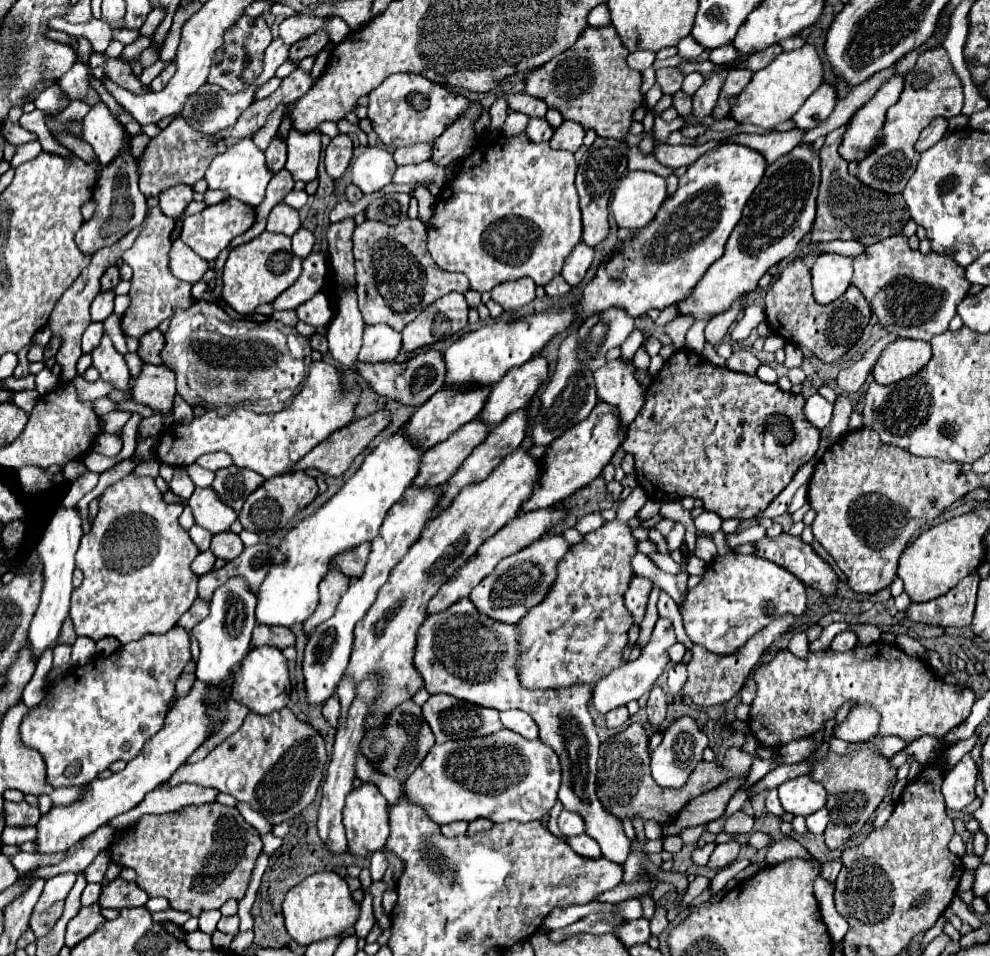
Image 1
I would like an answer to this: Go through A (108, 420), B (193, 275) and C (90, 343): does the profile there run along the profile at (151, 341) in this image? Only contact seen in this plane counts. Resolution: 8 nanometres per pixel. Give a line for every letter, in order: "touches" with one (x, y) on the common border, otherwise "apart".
A: apart
B: apart
C: apart

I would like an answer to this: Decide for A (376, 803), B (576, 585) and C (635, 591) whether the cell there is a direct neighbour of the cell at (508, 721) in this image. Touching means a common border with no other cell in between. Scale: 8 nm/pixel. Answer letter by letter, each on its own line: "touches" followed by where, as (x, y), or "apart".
A: apart
B: apart
C: apart

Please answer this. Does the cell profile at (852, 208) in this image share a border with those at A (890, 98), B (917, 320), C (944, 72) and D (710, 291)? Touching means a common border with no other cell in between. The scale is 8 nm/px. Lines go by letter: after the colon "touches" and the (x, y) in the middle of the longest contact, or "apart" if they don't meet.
A: touches (839, 146)
B: touches (884, 238)
C: touches (875, 188)
D: touches (817, 191)

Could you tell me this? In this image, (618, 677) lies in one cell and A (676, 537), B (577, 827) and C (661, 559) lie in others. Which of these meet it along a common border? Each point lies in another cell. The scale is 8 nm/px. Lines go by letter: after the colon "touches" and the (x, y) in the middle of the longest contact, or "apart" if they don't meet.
A: apart
B: apart
C: apart

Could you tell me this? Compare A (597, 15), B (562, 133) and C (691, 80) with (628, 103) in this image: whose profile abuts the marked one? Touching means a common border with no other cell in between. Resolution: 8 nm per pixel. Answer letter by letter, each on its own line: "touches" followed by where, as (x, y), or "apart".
A: touches (600, 26)
B: touches (576, 122)
C: apart

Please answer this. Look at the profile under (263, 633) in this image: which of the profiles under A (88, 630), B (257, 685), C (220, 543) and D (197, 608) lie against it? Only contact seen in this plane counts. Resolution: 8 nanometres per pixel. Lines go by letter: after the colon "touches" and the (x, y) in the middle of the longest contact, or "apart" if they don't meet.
A: apart
B: touches (268, 645)
C: apart
D: apart

